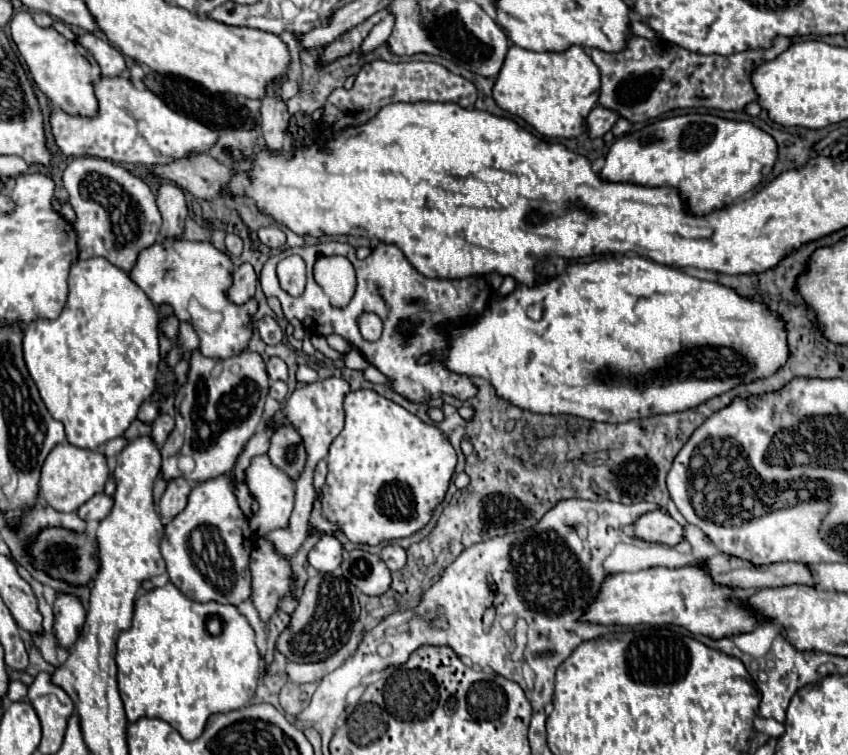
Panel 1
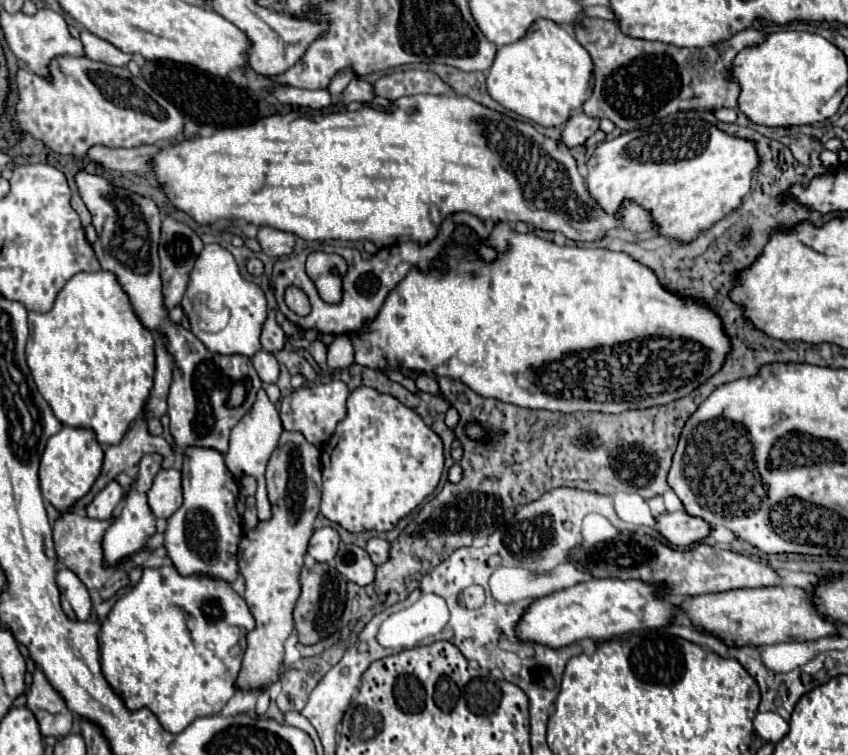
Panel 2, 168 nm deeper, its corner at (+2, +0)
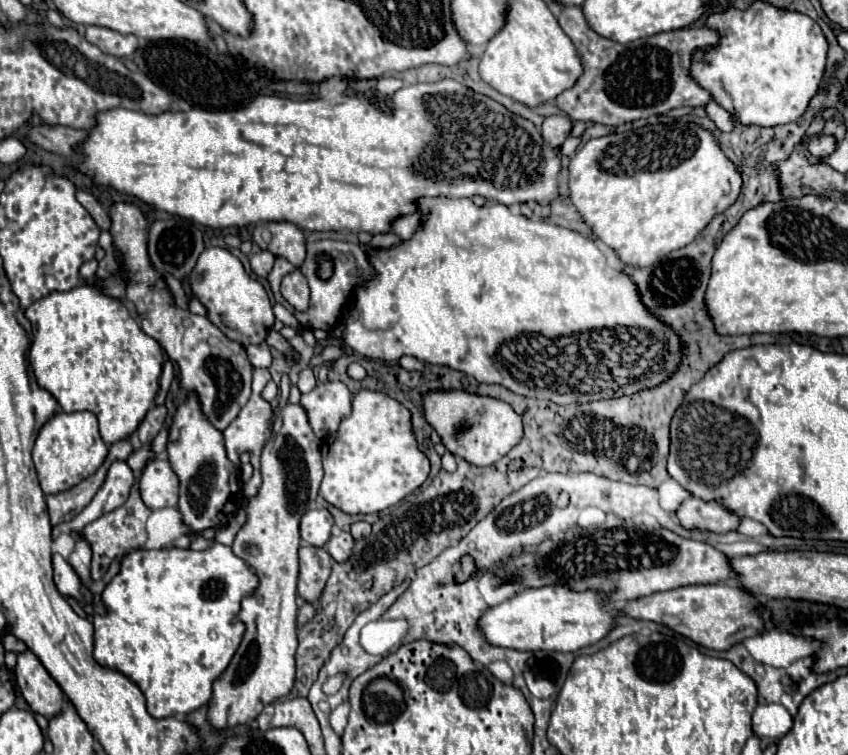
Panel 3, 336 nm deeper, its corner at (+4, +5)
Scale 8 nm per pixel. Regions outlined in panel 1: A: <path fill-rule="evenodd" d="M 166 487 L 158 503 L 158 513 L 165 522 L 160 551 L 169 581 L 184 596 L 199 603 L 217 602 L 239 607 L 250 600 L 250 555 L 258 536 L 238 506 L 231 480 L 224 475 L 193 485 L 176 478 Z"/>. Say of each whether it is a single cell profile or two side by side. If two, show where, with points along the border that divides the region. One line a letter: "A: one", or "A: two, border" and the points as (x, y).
A: two, border (194, 485), (190, 489), (184, 508), (165, 522)

